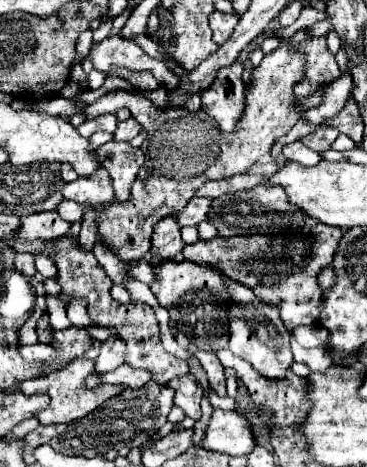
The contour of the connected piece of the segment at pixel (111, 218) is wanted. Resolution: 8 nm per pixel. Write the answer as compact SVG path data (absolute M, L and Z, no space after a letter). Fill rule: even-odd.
M297 31L293 37L283 39L281 45L265 55L261 65L253 69L251 81L245 89L243 117L233 133L217 131L217 123L213 123L213 119L209 119L209 115L205 115L203 111L193 113L183 107L157 111L153 109L151 101L135 97L125 89L109 91L99 101L87 105L87 113L91 115L91 119L95 119L95 115L101 117L117 113L119 109L127 107L147 131L147 141L141 145L141 151L145 151L145 165L141 167L133 183L131 197L125 203L105 203L93 207L97 241L101 241L123 261L143 259L151 247L149 237L157 221L175 211L181 211L205 181L245 173L259 157L269 153L273 143L281 135L285 135L305 111L297 105L299 97L295 95L295 87L299 81L305 79L307 55L301 49L293 49L293 45L301 45L309 39L309 31Z

